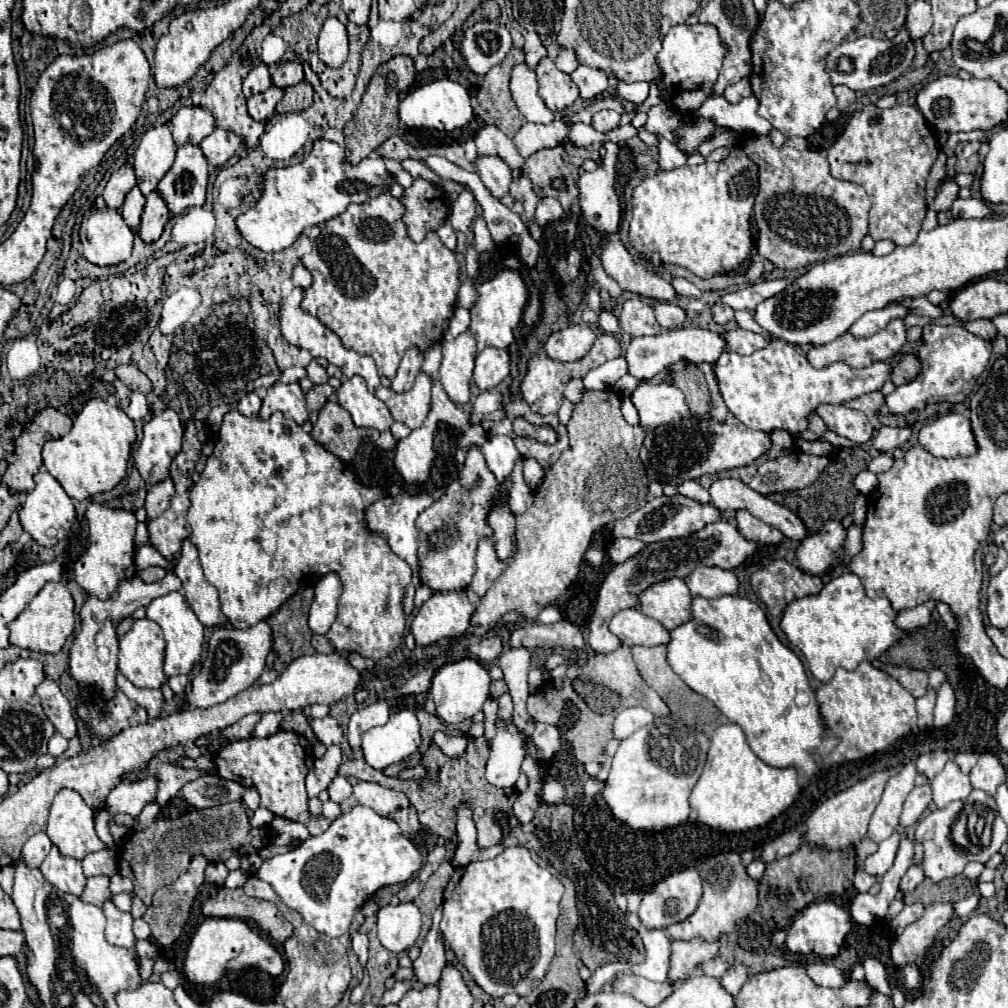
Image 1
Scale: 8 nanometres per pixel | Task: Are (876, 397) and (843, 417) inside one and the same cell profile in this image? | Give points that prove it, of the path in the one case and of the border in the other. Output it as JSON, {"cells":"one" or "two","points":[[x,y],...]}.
{"cells":"two","points":[[844,405],[846,407],[864,412],[868,416],[869,422],[873,425],[875,432]]}

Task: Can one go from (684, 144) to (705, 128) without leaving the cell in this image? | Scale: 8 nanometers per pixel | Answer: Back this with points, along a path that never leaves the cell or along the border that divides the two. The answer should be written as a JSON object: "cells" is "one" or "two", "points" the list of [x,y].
{"cells":"one","points":[[693,136]]}

